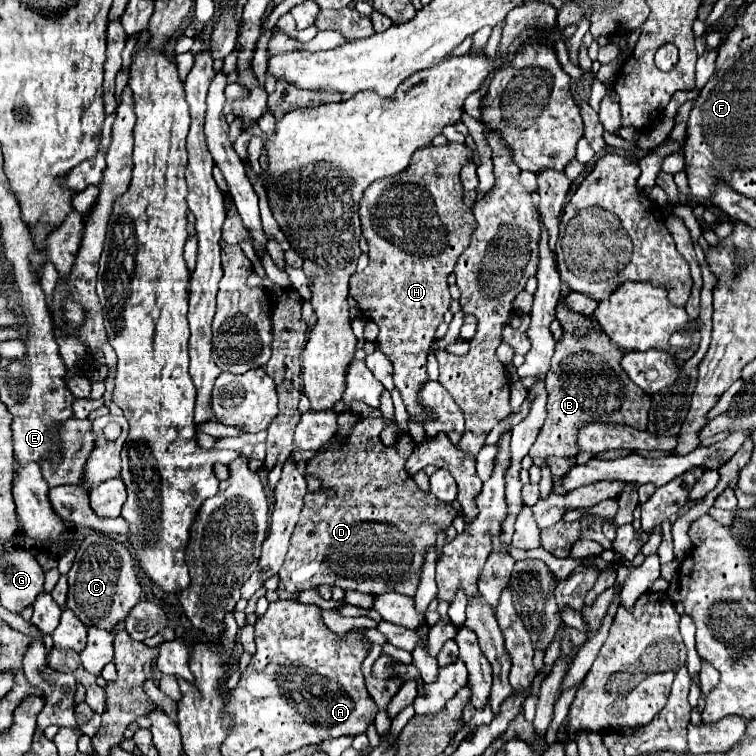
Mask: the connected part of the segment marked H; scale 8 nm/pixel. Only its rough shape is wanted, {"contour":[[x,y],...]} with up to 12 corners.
{"contour":[[466,144],[420,148],[358,208],[378,324],[410,420],[476,230]]}

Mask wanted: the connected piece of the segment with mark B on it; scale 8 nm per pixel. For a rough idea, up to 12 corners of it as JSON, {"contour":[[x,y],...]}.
{"contour":[[570,310],[546,374],[548,416],[530,448],[554,494],[590,422],[646,430],[650,396],[624,352]]}

